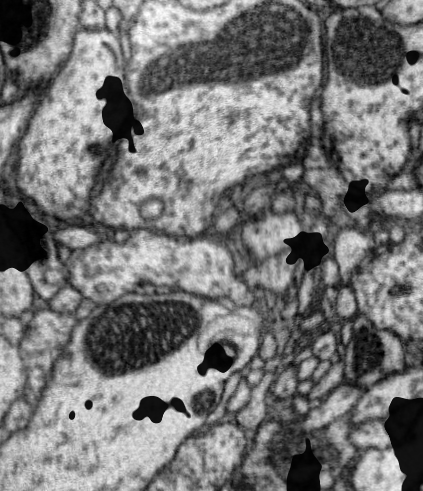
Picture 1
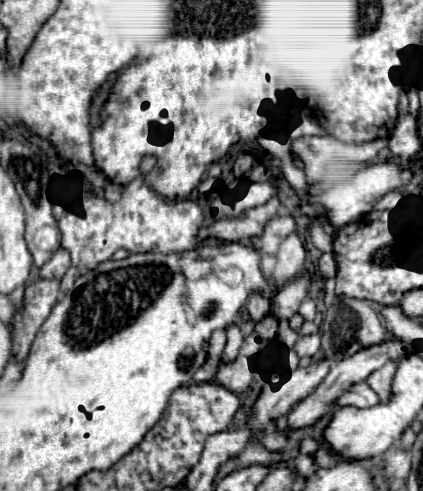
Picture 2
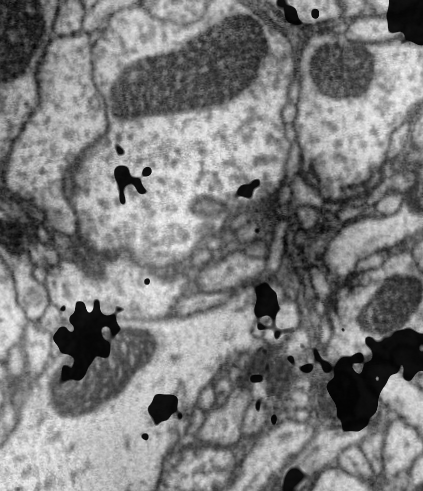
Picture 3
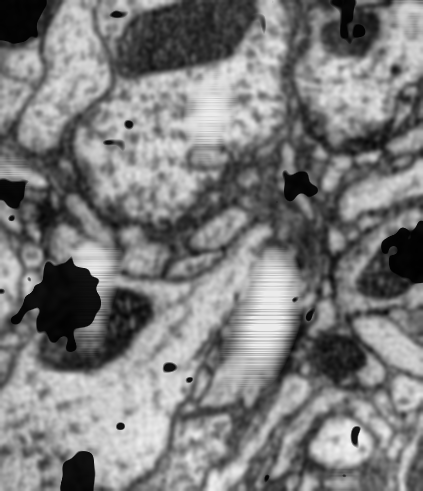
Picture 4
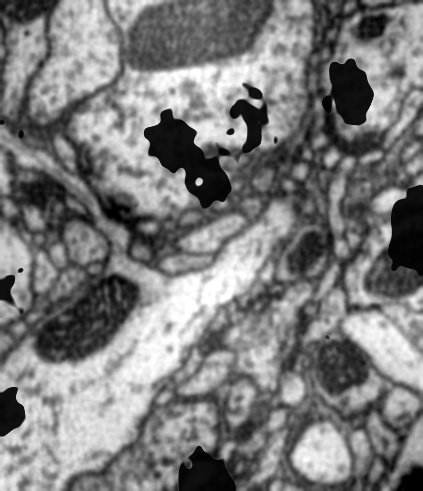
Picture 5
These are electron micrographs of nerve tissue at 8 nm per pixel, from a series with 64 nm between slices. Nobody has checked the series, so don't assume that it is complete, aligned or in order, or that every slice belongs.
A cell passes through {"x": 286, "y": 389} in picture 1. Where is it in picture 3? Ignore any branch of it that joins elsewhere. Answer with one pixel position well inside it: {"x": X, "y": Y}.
{"x": 256, "y": 416}

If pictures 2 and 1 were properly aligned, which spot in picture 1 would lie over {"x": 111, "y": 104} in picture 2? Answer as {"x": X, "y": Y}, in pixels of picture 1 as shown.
{"x": 104, "y": 166}

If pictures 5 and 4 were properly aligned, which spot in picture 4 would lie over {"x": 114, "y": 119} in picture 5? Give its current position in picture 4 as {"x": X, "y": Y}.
{"x": 106, "y": 131}

